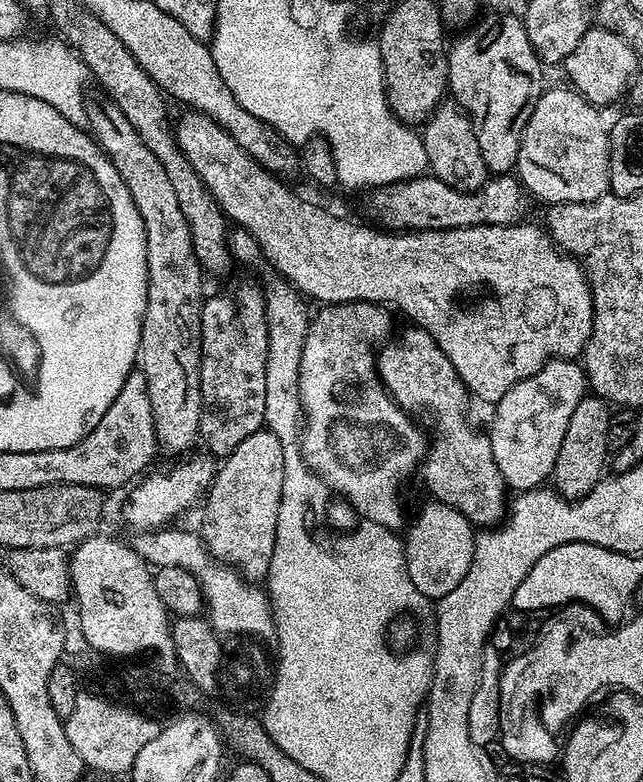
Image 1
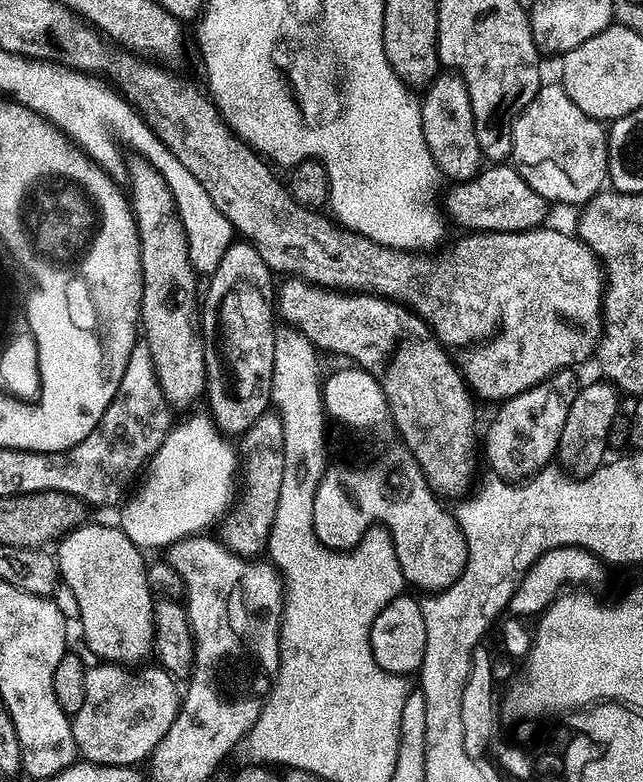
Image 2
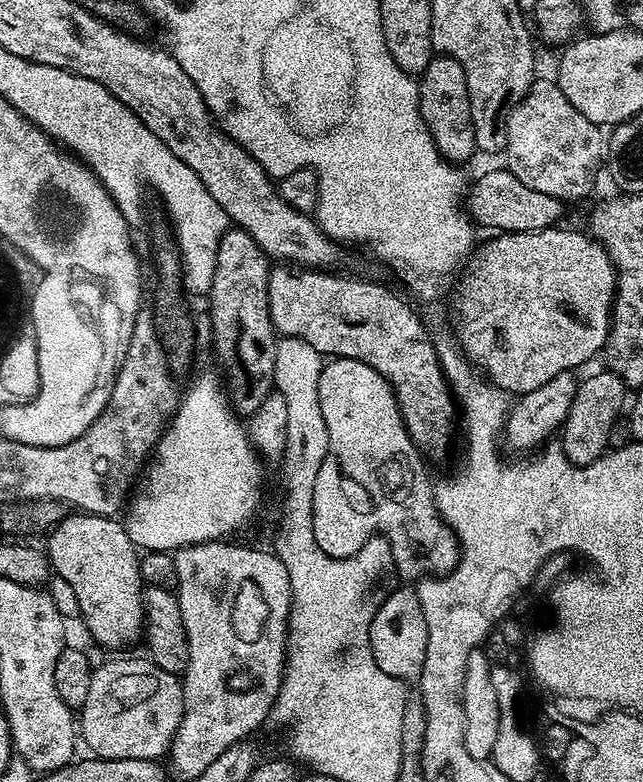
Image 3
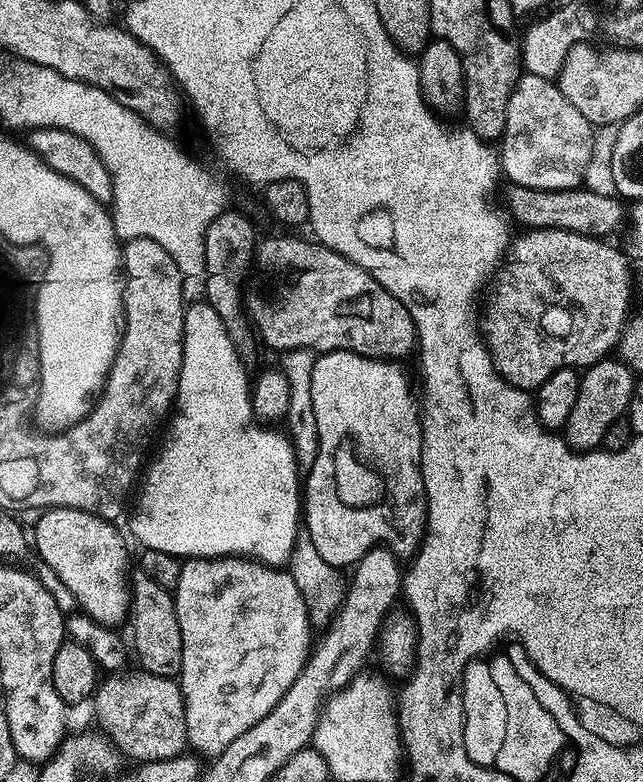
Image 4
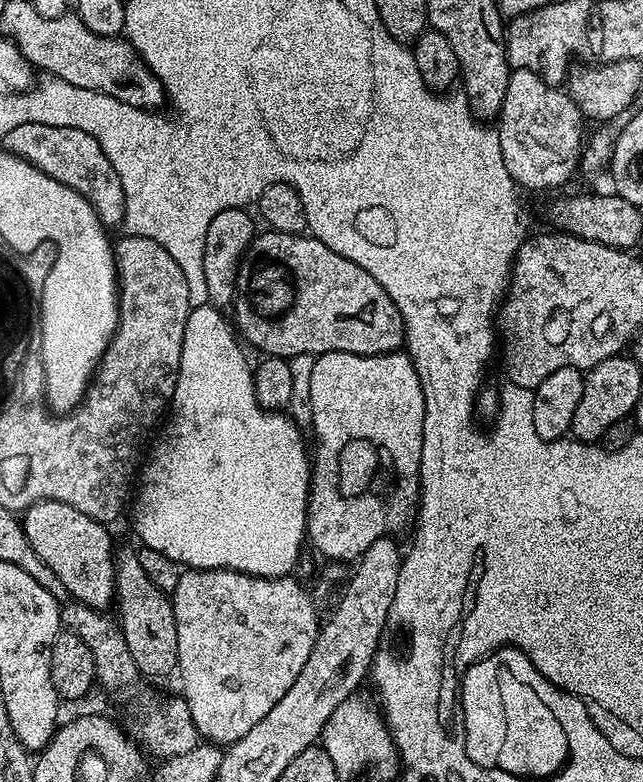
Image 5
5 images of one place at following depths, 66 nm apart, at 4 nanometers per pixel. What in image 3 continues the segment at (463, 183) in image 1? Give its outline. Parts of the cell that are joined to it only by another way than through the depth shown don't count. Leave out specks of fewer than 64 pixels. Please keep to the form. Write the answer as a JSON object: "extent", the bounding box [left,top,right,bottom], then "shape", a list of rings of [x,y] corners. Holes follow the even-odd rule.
{"extent":[419,55,477,162],"shape":[[[433,55],[419,86],[420,113],[441,156],[449,162],[461,162],[460,160],[468,160],[472,155],[477,155],[474,122],[470,114],[470,94],[466,86],[466,74],[460,63],[452,56]]]}

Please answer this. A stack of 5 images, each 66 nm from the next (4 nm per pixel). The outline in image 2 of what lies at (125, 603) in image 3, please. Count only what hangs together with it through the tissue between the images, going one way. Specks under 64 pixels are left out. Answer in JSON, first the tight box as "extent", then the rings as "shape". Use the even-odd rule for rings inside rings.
{"extent":[54,522,156,666],"shape":[[[85,522],[59,541],[54,555],[60,566],[63,587],[72,591],[76,612],[80,615],[80,628],[90,651],[104,662],[115,662],[121,666],[136,666],[153,655],[156,626],[152,621],[154,611],[154,589],[148,582],[148,564],[145,553],[119,526]]]}

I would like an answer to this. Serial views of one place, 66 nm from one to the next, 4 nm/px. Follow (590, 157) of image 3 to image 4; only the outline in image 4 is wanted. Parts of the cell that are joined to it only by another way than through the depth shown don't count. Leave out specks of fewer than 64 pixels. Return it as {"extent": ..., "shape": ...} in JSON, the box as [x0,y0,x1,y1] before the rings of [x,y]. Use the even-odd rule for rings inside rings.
{"extent":[498,75,596,190],"shape":[[[521,75],[516,81],[516,91],[506,106],[506,126],[498,144],[498,159],[503,175],[509,176],[512,184],[542,190],[566,190],[578,188],[585,183],[588,163],[592,160],[592,147],[596,140],[592,137],[594,126],[570,103],[570,98],[562,94],[559,83],[541,76]]]}

